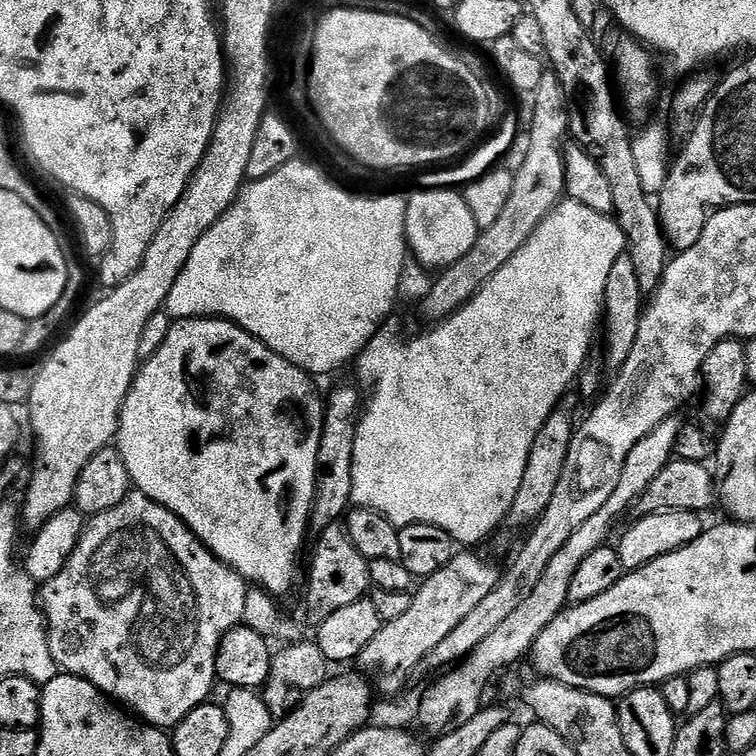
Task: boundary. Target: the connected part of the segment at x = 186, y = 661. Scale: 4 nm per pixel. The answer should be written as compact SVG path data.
M132 490L121 504L91 517L85 523L78 546L74 550L74 554L70 554L66 566L62 566L62 570L58 574L54 574L54 578L39 585L38 603L44 613L44 623L48 628L50 654L54 658L57 669L63 670L69 676L81 676L103 695L115 701L117 705L123 706L125 709L133 708L133 710L128 710L135 713L145 725L161 730L171 730L176 727L178 722L182 722L182 718L186 718L186 714L190 714L190 710L205 703L211 697L208 695L211 694L212 687L217 687L216 655L218 646L225 634L241 623L248 589L249 585L246 581L213 555L208 547L173 512L166 510L158 502L146 498L141 492Z

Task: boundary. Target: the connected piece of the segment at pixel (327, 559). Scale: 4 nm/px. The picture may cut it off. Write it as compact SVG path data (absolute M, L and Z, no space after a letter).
M343 523L331 524L325 532L315 537L316 549L312 552L312 565L308 568L308 615L307 619L319 622L330 618L330 614L350 606L350 602L358 602L369 595L372 579L368 569L369 560L354 546L354 542L348 537L347 527Z

